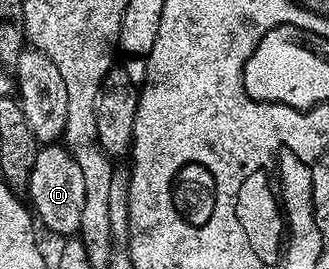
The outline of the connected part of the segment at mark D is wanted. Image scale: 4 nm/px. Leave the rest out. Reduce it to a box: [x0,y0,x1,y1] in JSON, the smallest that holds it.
[27,146,86,238]

